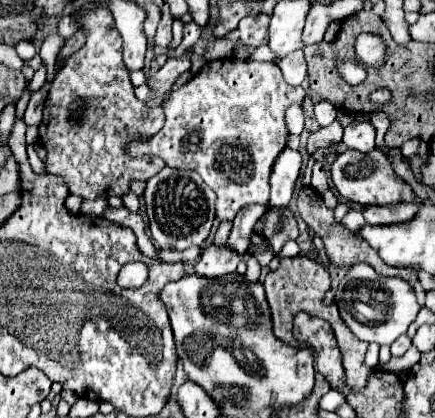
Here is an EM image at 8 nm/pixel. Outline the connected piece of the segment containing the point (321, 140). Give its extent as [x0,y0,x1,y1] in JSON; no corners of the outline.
[307,119,343,153]

